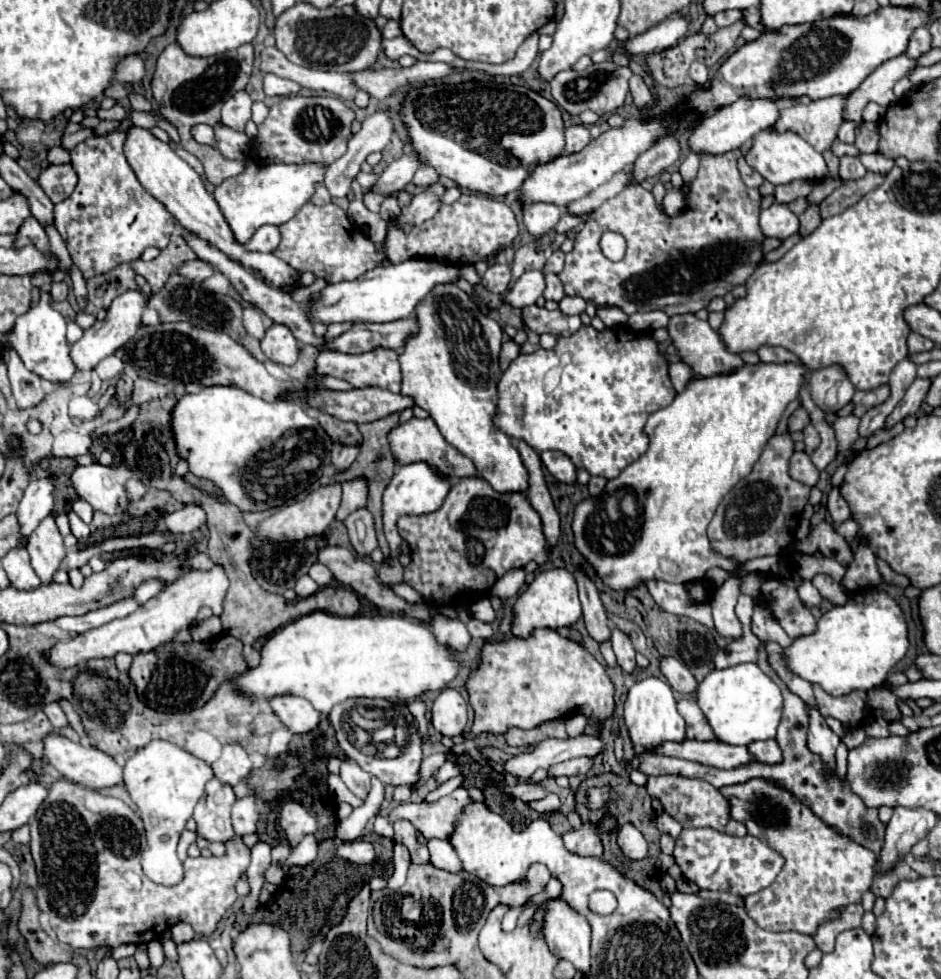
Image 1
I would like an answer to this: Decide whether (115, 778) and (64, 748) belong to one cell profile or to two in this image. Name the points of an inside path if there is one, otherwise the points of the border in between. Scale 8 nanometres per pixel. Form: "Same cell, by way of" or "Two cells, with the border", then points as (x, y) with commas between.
Same cell, by way of (89, 765)

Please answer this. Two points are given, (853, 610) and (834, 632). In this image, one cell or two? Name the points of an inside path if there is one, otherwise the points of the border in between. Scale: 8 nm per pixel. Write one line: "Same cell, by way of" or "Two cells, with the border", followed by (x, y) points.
Same cell, by way of (845, 631)

